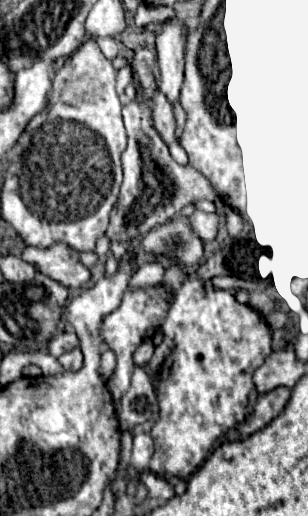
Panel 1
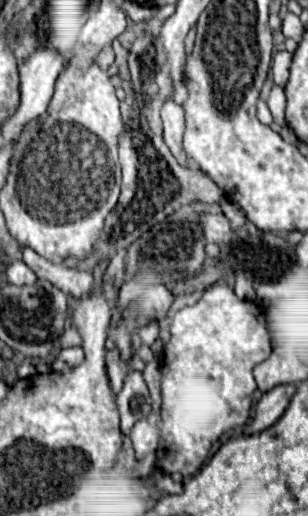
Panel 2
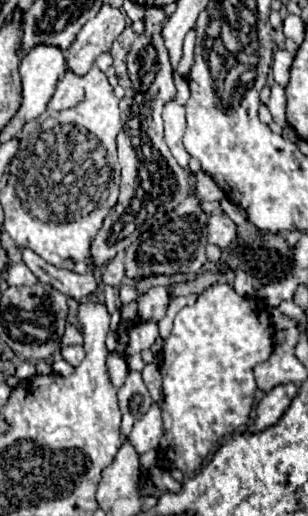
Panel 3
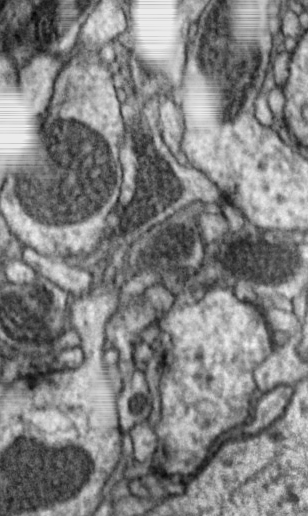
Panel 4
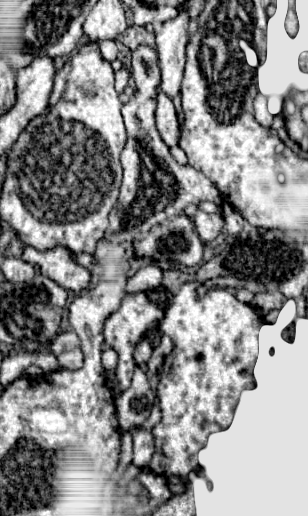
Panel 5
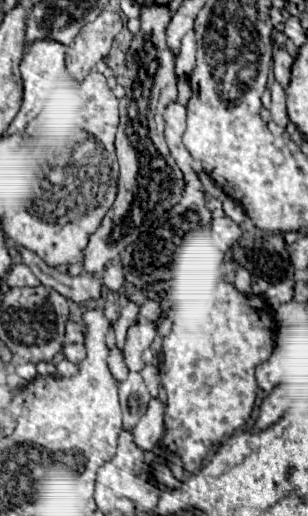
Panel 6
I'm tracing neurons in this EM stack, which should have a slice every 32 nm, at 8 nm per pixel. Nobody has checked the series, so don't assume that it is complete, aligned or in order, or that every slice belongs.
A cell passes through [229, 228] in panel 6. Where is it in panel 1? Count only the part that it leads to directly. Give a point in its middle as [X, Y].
[205, 225]

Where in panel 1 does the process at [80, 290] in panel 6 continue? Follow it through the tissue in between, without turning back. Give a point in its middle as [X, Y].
[62, 262]

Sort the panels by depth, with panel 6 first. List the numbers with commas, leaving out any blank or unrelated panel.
6, 3, 2, 4, 5, 1

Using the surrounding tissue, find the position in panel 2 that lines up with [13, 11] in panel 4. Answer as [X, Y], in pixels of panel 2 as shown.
[13, 11]

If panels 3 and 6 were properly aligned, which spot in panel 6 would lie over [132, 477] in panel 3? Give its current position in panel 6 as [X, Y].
[132, 477]

